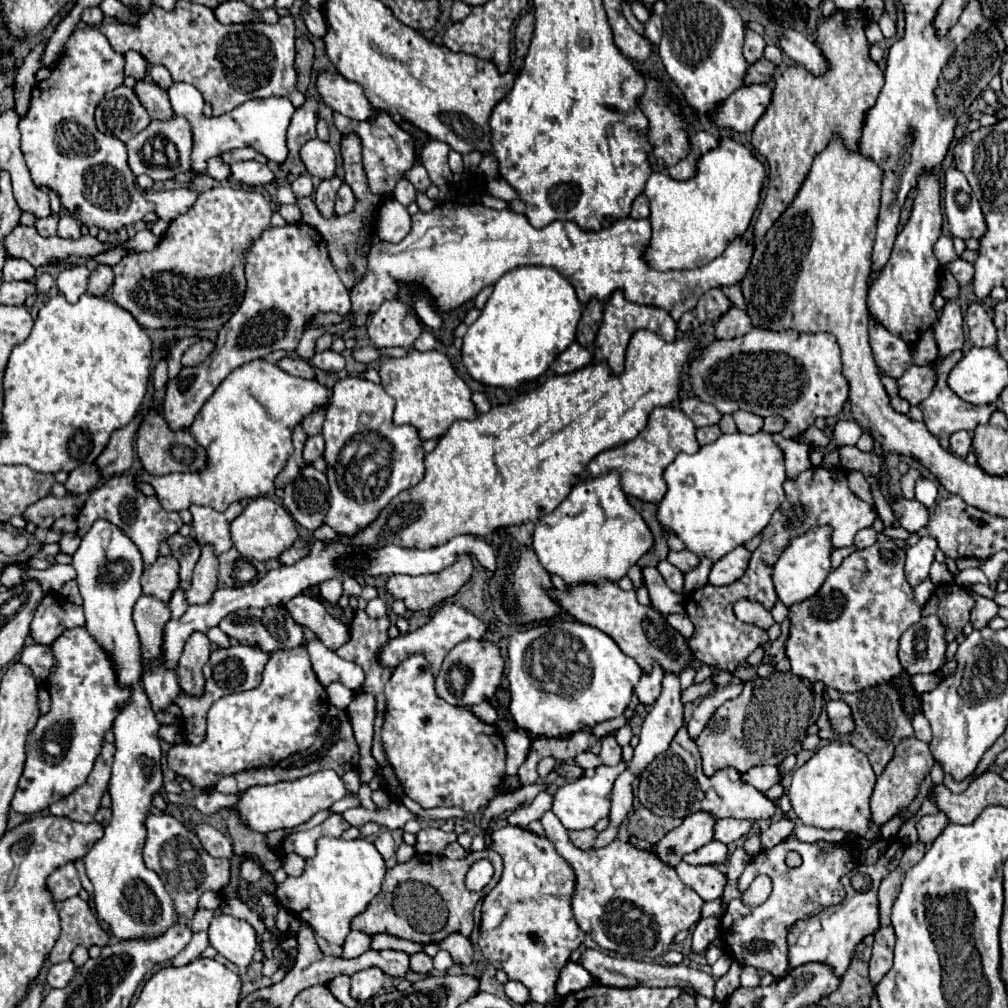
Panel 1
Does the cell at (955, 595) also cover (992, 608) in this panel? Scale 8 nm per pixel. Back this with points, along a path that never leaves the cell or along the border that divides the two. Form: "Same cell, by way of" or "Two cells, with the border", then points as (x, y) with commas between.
Two cells, with the border (967, 588), (967, 592), (971, 594), (973, 598), (975, 598), (975, 605), (974, 608), (971, 610), (970, 624)

